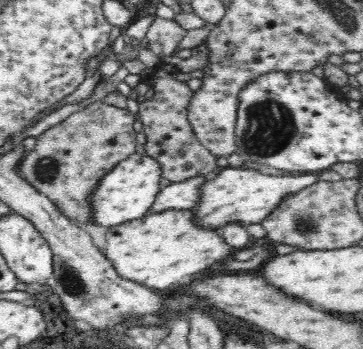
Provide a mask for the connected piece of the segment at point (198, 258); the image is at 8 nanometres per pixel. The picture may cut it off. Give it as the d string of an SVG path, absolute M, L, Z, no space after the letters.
M188 209L146 214L108 227L106 248L102 252L123 279L167 294L236 251L222 239L220 231L198 227L194 223L192 209Z

